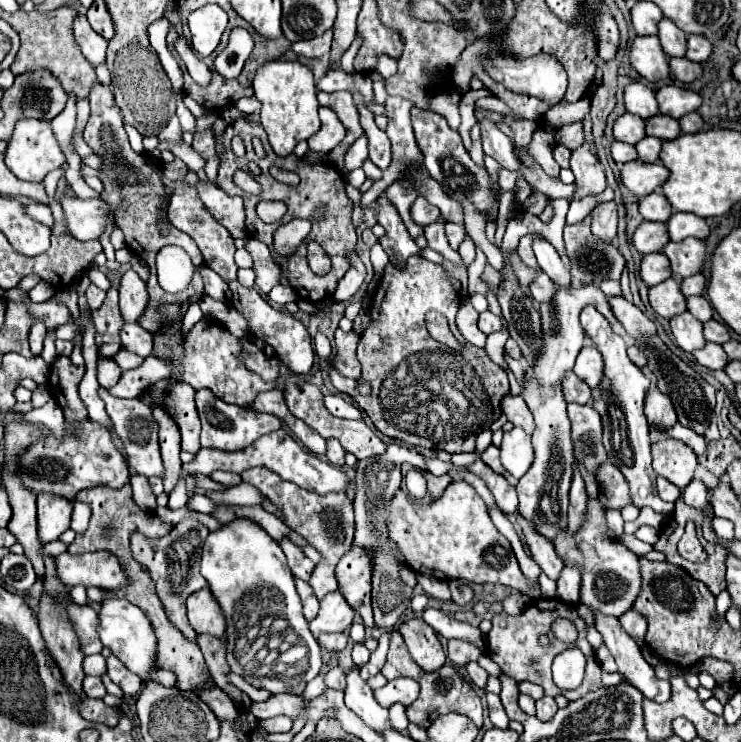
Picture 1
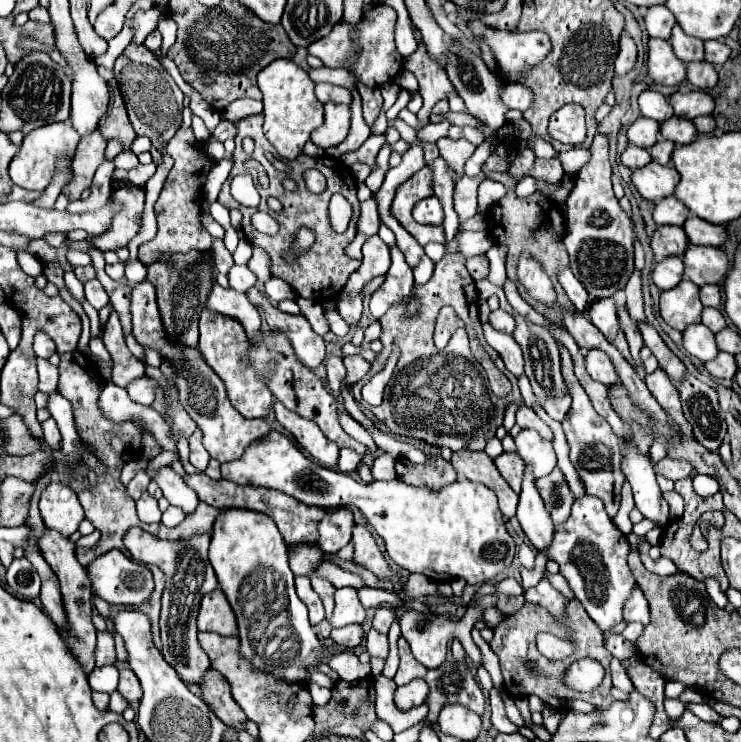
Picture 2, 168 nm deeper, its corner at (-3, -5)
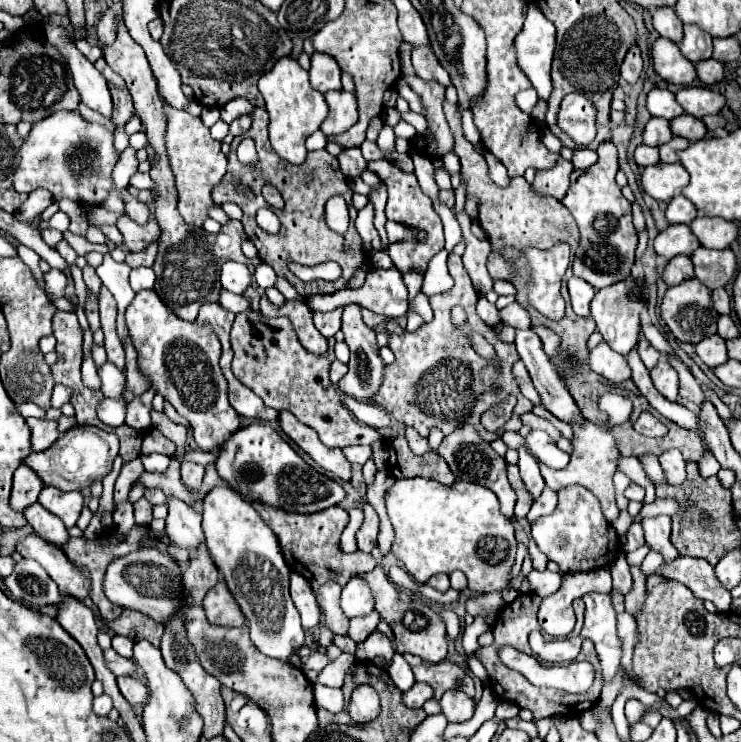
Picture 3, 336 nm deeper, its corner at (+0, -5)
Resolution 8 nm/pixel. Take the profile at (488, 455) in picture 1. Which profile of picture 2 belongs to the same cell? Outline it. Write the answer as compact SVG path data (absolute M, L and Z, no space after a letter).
M503 452L495 458L495 466L499 474L507 480L507 484L519 494L521 492L521 478L523 478L523 462L515 452Z

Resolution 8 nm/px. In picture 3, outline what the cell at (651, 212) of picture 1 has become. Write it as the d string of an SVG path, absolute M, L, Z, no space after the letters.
M682 194L674 196L666 210L666 218L670 224L690 224L690 220L696 216L698 216L696 206Z

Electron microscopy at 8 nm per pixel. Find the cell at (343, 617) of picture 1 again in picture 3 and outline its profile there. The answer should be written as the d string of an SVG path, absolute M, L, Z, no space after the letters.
M354 576L344 588L340 596L340 608L348 618L366 616L374 610L374 596L368 588L368 582L360 576Z

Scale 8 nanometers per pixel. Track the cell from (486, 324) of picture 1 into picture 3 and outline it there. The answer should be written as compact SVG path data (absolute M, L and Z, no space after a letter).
M512 302L504 310L500 310L500 316L502 316L502 322L510 324L512 328L522 328L522 330L530 328L530 314L518 302Z

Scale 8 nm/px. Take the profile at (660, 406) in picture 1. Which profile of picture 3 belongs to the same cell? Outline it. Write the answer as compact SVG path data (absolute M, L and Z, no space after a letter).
M662 356L662 358L658 360L658 364L650 370L650 376L652 376L652 382L654 382L656 390L658 390L664 398L668 398L670 402L676 402L679 391L678 374L676 374L676 370L670 366L670 362L668 362L666 356Z

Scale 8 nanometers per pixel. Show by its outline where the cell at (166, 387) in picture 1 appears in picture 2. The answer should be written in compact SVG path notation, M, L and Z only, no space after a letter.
M199 428L193 432L193 436L191 436L191 464L195 466L195 468L199 468L199 470L205 470L207 468L207 462L209 462L209 454L207 454L207 450L203 448L203 444L201 444L201 432L199 432Z

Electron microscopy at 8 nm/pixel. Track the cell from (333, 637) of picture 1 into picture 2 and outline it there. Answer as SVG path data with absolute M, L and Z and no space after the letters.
M351 624L351 626L343 626L337 630L331 630L331 640L339 646L347 646L347 648L355 648L359 646L363 638L363 628L359 624Z

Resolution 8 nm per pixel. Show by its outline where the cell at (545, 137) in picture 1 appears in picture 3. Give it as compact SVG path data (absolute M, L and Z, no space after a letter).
M418 46L412 50L412 64L416 68L416 74L424 80L436 80L442 86L450 86L450 76L440 68L440 62L436 60L430 46Z

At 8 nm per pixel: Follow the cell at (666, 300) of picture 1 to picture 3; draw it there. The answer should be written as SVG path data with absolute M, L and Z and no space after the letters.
M692 278L686 280L678 286L668 288L662 306L660 306L660 314L662 320L666 322L666 326L670 328L670 332L680 340L680 342L690 342L690 344L698 344L704 336L712 336L716 334L716 320L720 318L720 314L712 308L712 290L706 288L700 280Z

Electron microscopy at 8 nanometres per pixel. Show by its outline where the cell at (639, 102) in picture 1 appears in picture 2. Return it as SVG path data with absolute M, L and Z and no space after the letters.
M645 90L639 94L639 110L641 110L641 116L653 118L657 122L665 122L667 118L673 116L673 108L669 100L663 94L653 90Z

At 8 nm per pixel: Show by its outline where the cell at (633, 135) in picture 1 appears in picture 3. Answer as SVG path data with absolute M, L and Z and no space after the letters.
M650 118L644 130L644 144L648 146L662 146L664 142L672 140L672 130L668 128L668 120L664 118Z

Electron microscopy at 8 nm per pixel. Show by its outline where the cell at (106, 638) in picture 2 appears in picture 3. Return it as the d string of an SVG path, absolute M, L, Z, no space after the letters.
M112 648L104 650L104 658L106 658L108 668L116 676L136 676L136 672L138 672L138 666L136 666L136 662L132 658L124 658L118 652L114 652Z

